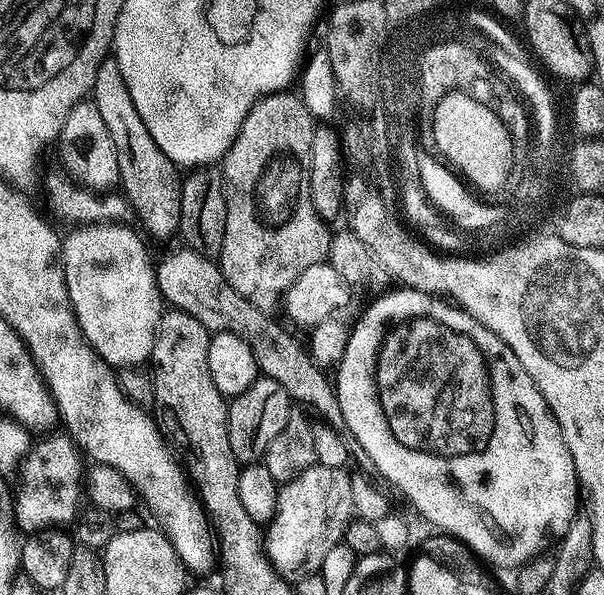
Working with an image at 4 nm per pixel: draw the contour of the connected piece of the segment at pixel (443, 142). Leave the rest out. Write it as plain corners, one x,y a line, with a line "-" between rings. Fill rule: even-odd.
450,92
437,104
432,122
431,140
437,143
436,151
474,189
481,188
482,193
492,192
497,186
502,186
503,178
512,165
512,138
508,127
500,115
491,109
489,104
467,94

